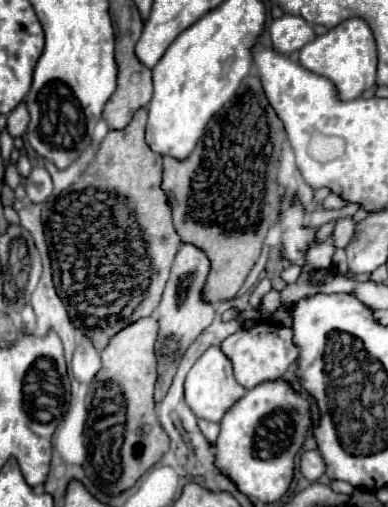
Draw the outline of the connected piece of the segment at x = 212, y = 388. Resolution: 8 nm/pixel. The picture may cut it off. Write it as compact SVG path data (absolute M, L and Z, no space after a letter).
M210 347L192 365L192 369L186 375L186 403L194 411L194 415L198 419L220 423L222 417L224 417L224 413L228 413L228 409L232 409L232 405L236 401L240 401L240 397L244 397L244 393L246 393L246 389L234 379L232 365L224 357L224 353L220 351L220 347Z

